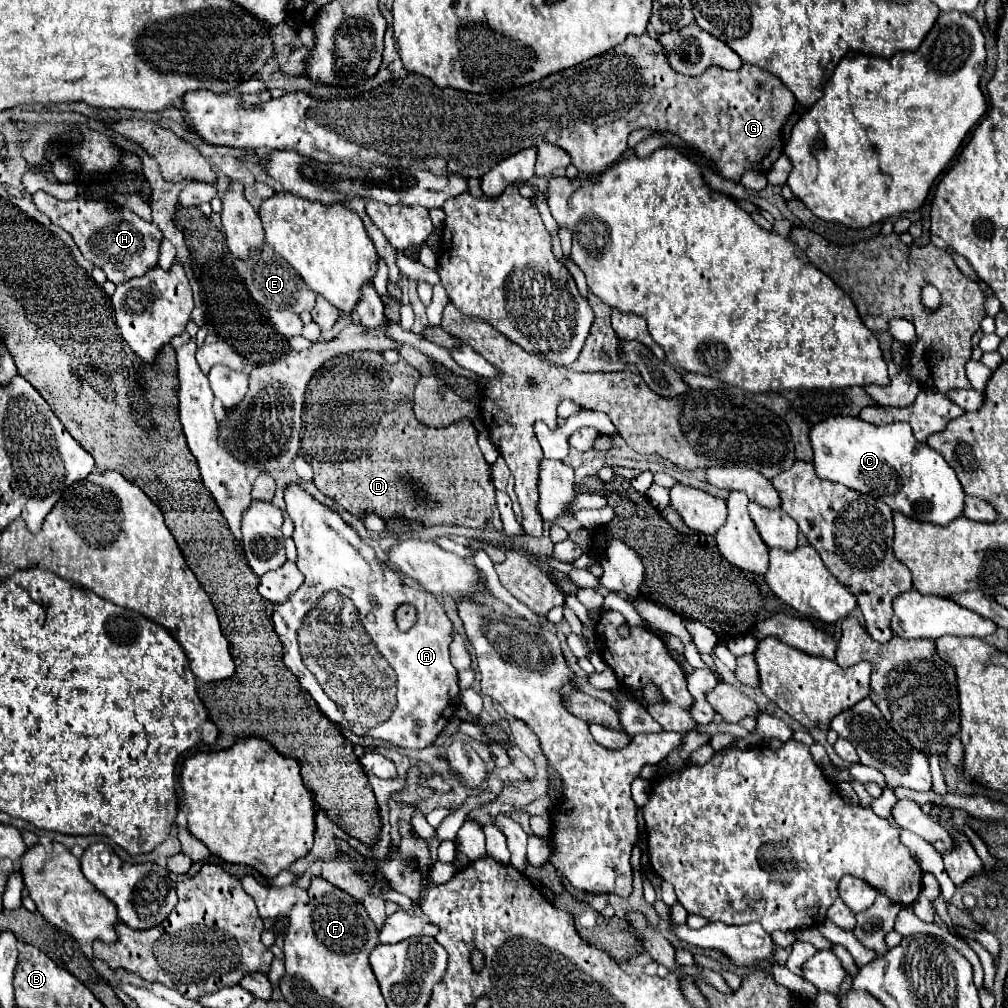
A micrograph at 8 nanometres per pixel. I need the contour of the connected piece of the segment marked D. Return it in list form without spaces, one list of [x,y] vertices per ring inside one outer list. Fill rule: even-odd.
[[[353,352],[349,356],[337,356],[327,360],[315,372],[305,392],[303,426],[299,432],[299,454],[315,472],[313,484],[325,496],[333,498],[343,510],[359,518],[365,514],[377,514],[383,520],[399,516],[405,520],[417,520],[425,526],[455,524],[503,530],[495,502],[491,466],[485,462],[477,446],[477,432],[473,424],[469,420],[461,420],[445,428],[423,426],[413,414],[413,390],[419,376],[421,374],[405,360],[387,364],[377,352]],[[407,476],[427,490],[427,504],[409,496]]]

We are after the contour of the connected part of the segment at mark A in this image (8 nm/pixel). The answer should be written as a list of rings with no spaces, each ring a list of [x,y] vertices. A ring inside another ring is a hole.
[[[289,484],[285,488],[285,504],[295,524],[293,540],[299,552],[297,566],[303,568],[305,574],[305,582],[295,594],[315,602],[323,594],[339,594],[337,590],[341,590],[353,600],[361,612],[363,626],[397,674],[397,704],[389,716],[393,744],[417,750],[431,746],[451,720],[459,700],[457,670],[449,662],[453,624],[443,606],[433,594],[399,582],[399,572],[389,572],[389,568],[375,558],[373,548],[365,544],[337,512],[317,502],[303,488]],[[403,604],[413,604],[417,608],[417,620],[409,632],[401,632],[395,624],[395,610]]]

